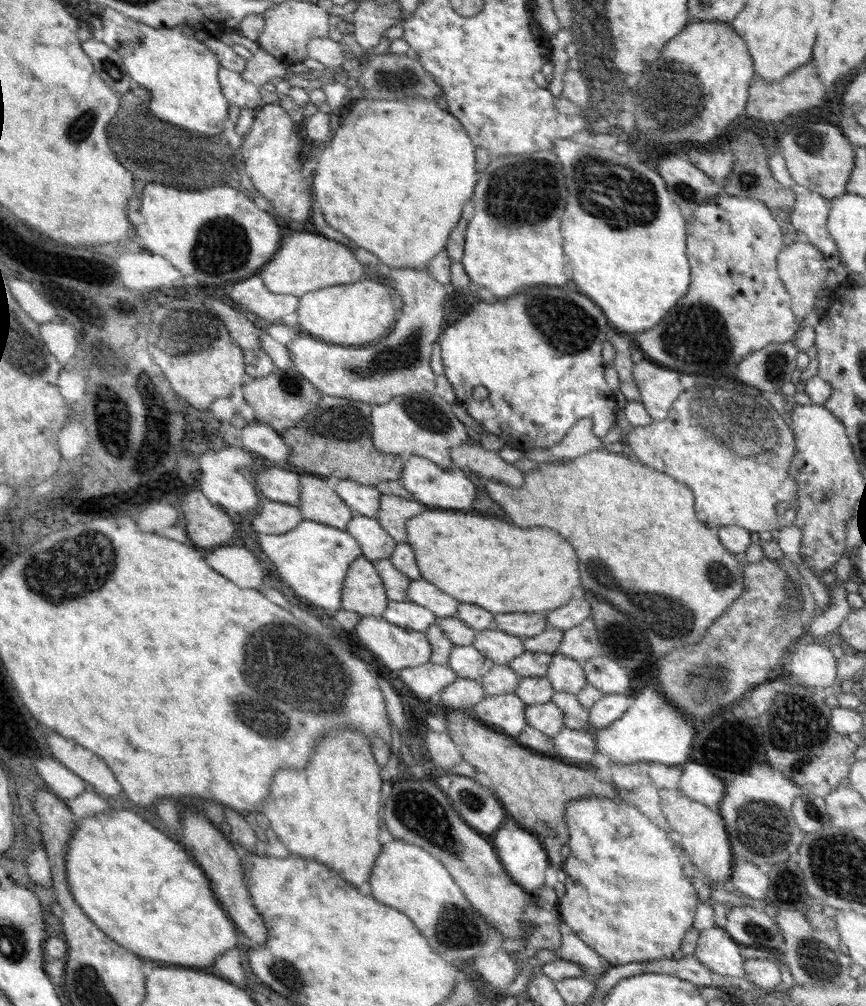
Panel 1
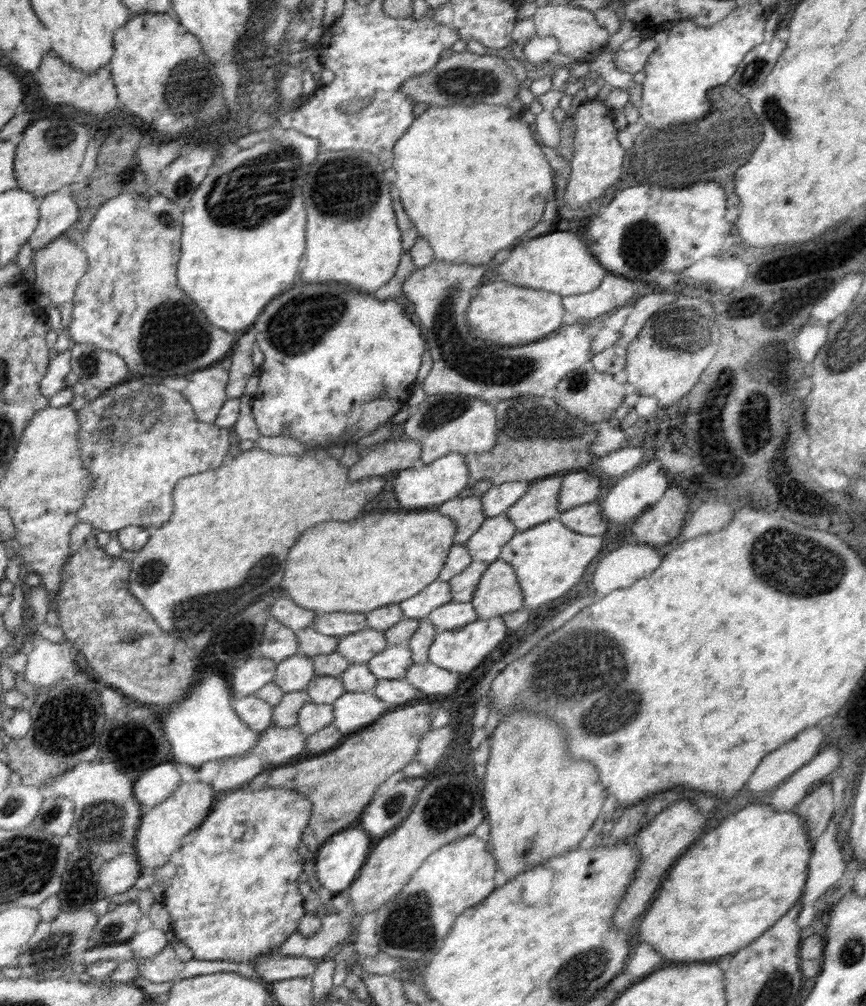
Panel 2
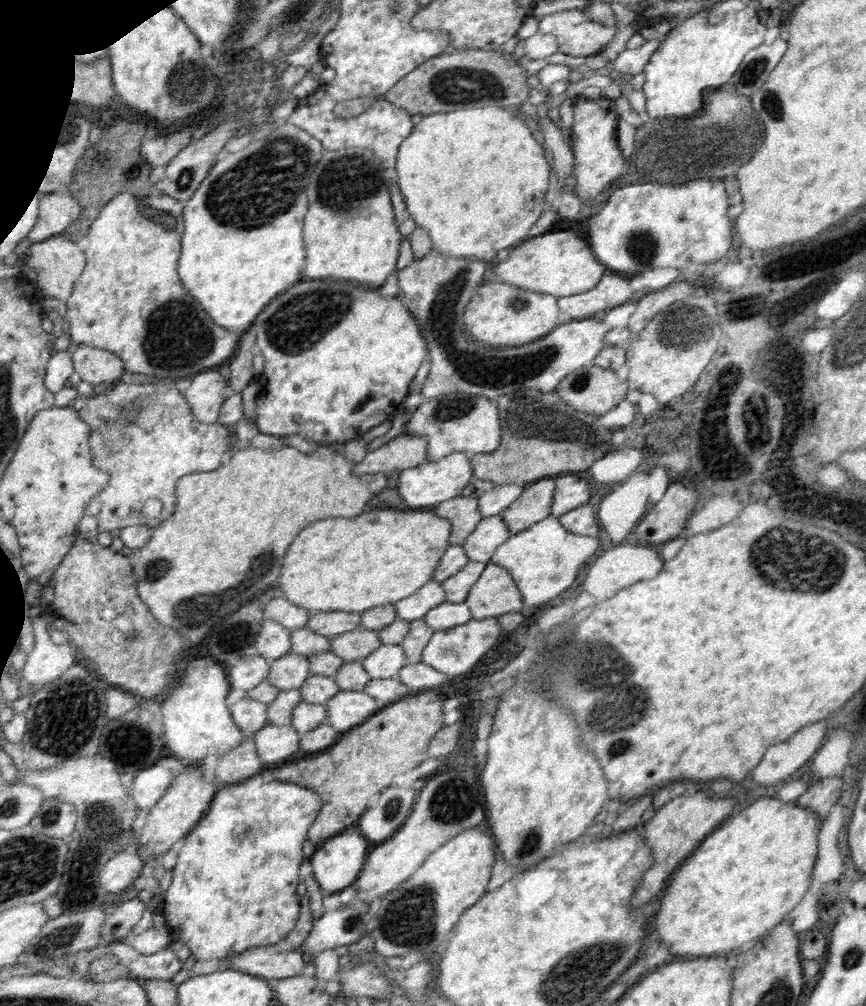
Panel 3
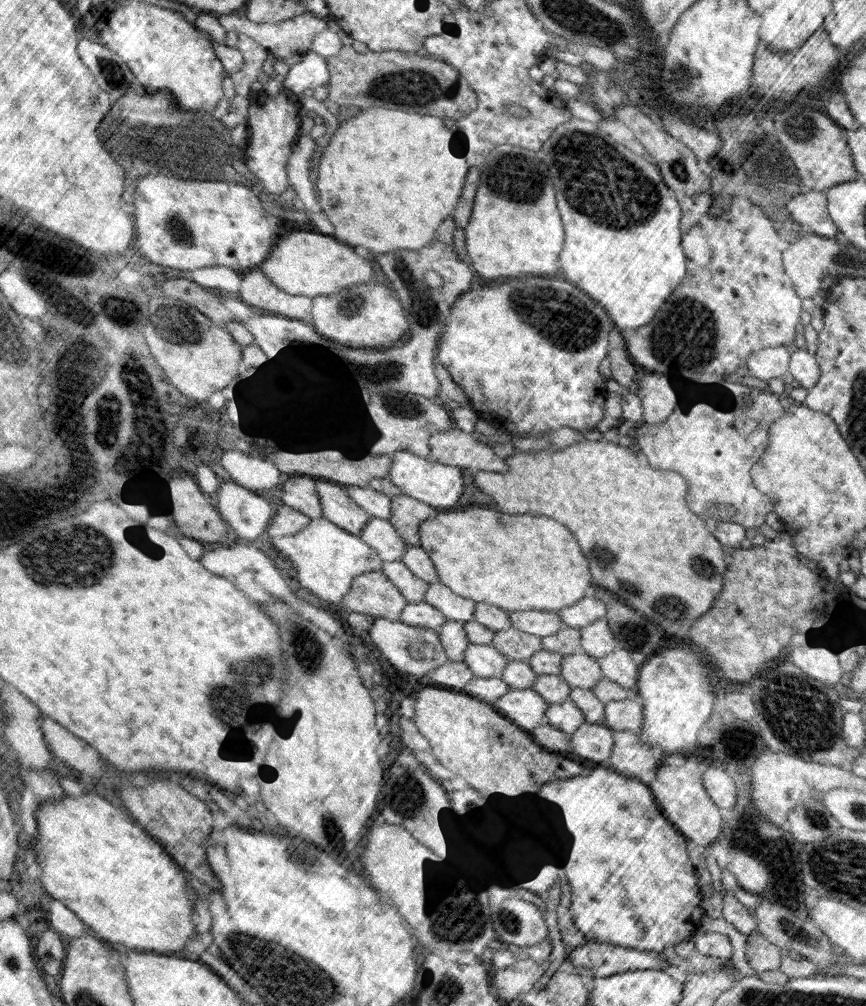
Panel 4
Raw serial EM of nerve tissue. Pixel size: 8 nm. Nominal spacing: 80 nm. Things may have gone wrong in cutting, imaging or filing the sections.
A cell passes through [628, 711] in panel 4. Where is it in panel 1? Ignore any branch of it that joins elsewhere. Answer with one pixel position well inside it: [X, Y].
[605, 711]

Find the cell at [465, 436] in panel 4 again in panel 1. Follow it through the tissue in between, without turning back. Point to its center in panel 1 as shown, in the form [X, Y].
[474, 458]

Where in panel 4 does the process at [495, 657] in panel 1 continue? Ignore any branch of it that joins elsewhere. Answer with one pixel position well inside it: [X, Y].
[514, 645]

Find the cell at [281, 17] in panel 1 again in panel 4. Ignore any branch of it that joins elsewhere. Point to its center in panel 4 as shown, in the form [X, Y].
[295, 34]

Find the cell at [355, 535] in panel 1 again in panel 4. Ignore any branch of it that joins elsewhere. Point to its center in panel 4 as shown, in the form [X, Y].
[377, 534]

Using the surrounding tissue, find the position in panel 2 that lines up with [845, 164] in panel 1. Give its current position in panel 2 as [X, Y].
[20, 164]

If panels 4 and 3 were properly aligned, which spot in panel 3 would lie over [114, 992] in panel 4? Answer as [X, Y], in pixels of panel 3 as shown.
[751, 992]

